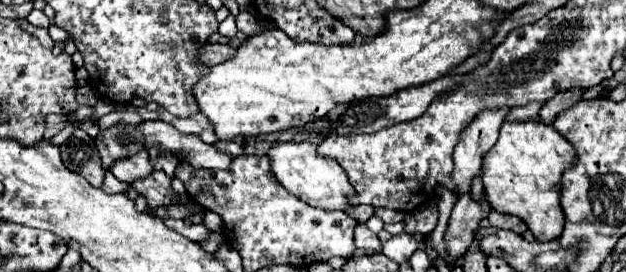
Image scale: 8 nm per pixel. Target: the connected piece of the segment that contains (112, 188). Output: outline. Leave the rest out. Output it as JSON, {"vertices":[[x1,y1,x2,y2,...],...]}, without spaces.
{"vertices":[[105,172,105,182,103,182,103,186,101,186,103,192,107,192,107,194,125,194,127,188,129,188,129,184,119,182,117,178,113,178,111,172]]}

